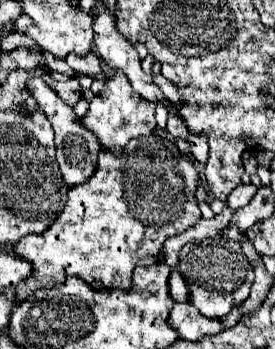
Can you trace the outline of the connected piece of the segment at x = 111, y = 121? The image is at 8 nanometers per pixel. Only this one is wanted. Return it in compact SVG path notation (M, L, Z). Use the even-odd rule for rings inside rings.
M116 72L114 76L110 76L107 83L104 91L94 96L94 100L90 102L90 110L82 118L82 124L98 136L104 148L118 154L132 138L148 136L156 130L156 120L154 120L156 106L132 90L124 72Z

